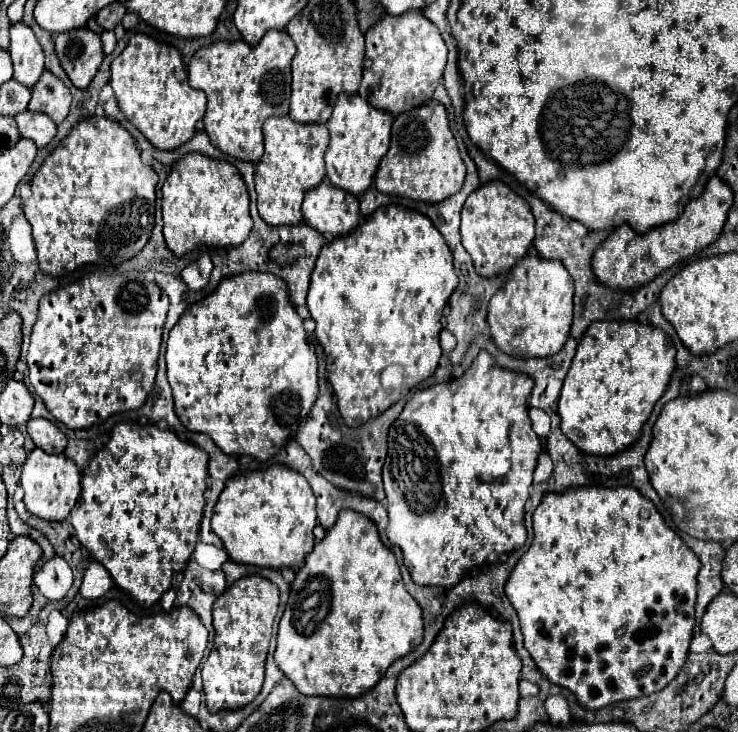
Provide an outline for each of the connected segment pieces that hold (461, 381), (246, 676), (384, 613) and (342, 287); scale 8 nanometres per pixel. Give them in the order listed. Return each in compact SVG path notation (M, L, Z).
M481 351L473 365L463 373L463 377L431 385L427 389L419 389L411 395L407 401L405 409L401 411L399 419L391 425L389 429L389 453L387 461L383 465L383 485L385 485L385 503L387 503L387 513L389 513L389 525L387 525L387 537L393 545L397 545L403 551L403 563L407 571L411 573L411 579L417 585L439 585L449 589L451 585L457 585L467 569L481 567L483 563L493 563L499 559L501 553L511 553L519 549L525 539L527 539L527 529L523 523L523 507L525 501L529 499L529 487L533 481L533 471L537 465L537 457L541 453L541 441L535 435L531 421L529 421L529 393L533 389L531 377L525 377L523 373L515 373L509 369L503 369L495 363L495 359L487 353Z
M249 575L237 579L213 605L213 627L215 645L203 665L203 691L207 699L207 709L217 713L221 709L241 709L251 703L265 679L265 659L273 629L273 619L277 615L279 589L271 581Z
M343 511L343 513L339 513L335 525L325 533L325 539L315 545L315 549L305 559L305 565L295 575L295 581L291 583L291 595L289 595L285 613L283 613L281 621L279 621L279 633L277 633L277 649L275 649L275 663L277 663L277 667L305 695L319 695L319 697L359 697L359 695L363 695L363 693L367 693L369 689L375 687L375 683L383 677L383 673L389 669L389 665L393 661L397 661L399 657L411 653L421 641L423 641L423 617L421 617L419 603L405 591L397 559L381 543L379 535L377 535L375 523L369 517L363 517L361 513L355 513L355 511Z
M387 205L387 207L379 207L371 217L367 217L363 221L363 225L359 225L355 231L347 233L347 237L335 237L329 245L323 247L315 269L311 273L311 285L309 285L309 295L307 295L307 307L311 313L311 319L315 321L315 337L321 343L325 357L327 357L327 379L335 391L337 397L337 407L339 413L343 417L343 421L347 425L363 425L365 421L381 415L383 411L387 411L395 401L399 401L413 385L417 385L419 381L431 377L439 365L439 357L441 357L441 347L439 347L439 331L443 329L441 325L441 317L443 317L443 307L447 305L449 295L457 289L457 273L453 269L453 255L447 249L447 243L443 241L443 235L433 227L431 219L405 209L405 207L397 207L397 205Z

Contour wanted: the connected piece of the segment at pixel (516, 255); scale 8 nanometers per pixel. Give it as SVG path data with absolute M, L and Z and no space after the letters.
M489 181L467 197L461 213L461 241L479 275L489 279L507 273L519 259L527 255L533 237L535 217L529 209L529 203L511 191L505 183Z

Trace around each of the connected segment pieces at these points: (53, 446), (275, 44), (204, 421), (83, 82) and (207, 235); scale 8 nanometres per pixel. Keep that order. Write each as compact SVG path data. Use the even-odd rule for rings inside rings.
M31 419L27 423L27 433L33 443L47 453L63 453L67 447L67 437L49 419Z
M267 31L257 47L245 41L217 41L193 55L189 85L207 95L205 133L217 149L243 161L259 161L263 155L261 127L265 119L281 117L289 111L293 55L295 43L285 31Z
M241 273L241 275L225 277L211 295L193 303L191 309L187 309L187 313L183 313L183 317L179 317L179 321L175 323L175 327L169 333L165 361L167 361L167 379L169 379L169 385L173 389L175 413L181 419L181 423L191 431L209 435L215 441L215 445L219 445L219 449L223 449L223 453L235 455L235 457L251 455L259 461L271 459L287 443L287 439L291 439L295 425L307 417L307 413L309 413L309 409L315 403L317 393L319 393L315 347L307 339L307 333L303 329L303 319L297 315L295 307L289 301L287 285L271 273Z
M91 29L55 35L55 51L61 67L77 89L87 89L105 57L101 37Z
M191 153L173 163L171 173L163 183L163 237L167 249L175 255L193 251L193 245L235 247L251 233L253 221L249 215L249 193L237 167L229 161L211 159L201 153Z

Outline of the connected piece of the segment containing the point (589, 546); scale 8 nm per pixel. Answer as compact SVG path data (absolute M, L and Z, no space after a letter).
M577 487L563 495L547 493L533 513L533 533L535 533L535 537L533 537L531 547L519 559L519 563L515 565L515 569L511 571L511 575L507 579L505 595L511 601L513 609L517 611L525 649L531 653L539 671L551 683L555 683L563 689L569 689L577 697L577 703L585 709L601 709L601 707L607 707L607 705L613 705L619 701L637 699L637 697L661 691L679 673L679 669L683 667L687 653L689 653L689 643L691 643L693 625L695 625L699 557L695 557L695 553L691 553L691 549L687 549L687 545L683 545L681 537L665 525L657 507L633 487L615 487L615 489Z

